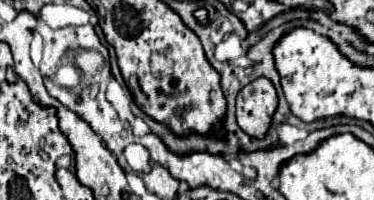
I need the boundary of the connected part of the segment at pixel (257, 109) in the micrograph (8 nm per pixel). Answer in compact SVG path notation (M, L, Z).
M255 78L241 92L241 102L237 104L237 124L243 132L261 138L271 122L277 108L277 94L267 78Z

